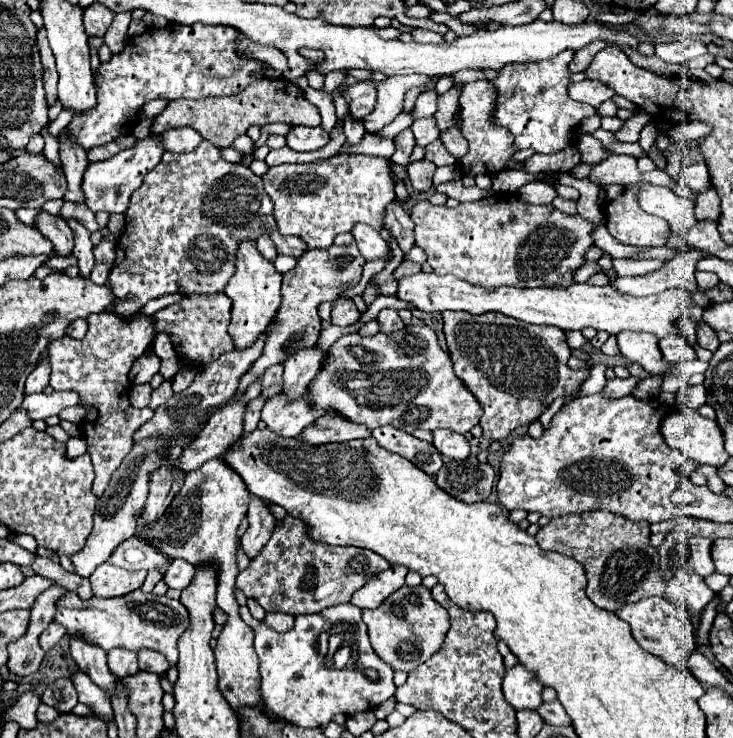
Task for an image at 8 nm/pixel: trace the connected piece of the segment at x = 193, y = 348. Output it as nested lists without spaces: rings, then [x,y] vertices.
[[[224,292],[210,294],[210,296],[192,294],[192,296],[186,296],[178,304],[158,310],[154,316],[154,326],[156,326],[156,332],[160,332],[160,330],[172,332],[172,344],[174,344],[180,360],[194,360],[198,364],[210,364],[222,352],[234,350],[232,338],[228,334],[230,306],[232,304]]]

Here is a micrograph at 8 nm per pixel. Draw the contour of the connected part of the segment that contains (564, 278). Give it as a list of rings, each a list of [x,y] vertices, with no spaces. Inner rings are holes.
[[[502,194],[502,196],[490,196],[478,202],[466,202],[466,204],[458,204],[456,208],[448,208],[448,206],[434,206],[428,200],[420,200],[412,206],[410,210],[412,222],[416,224],[416,246],[420,246],[426,256],[428,256],[428,264],[434,268],[436,274],[454,274],[460,280],[466,280],[470,284],[480,284],[482,288],[500,288],[500,286],[516,286],[516,288],[536,288],[536,286],[570,286],[572,284],[572,274],[584,264],[584,252],[594,244],[590,238],[590,230],[592,224],[588,220],[584,220],[582,216],[564,216],[560,210],[556,210],[552,204],[542,204],[542,206],[532,206],[532,204],[524,204],[520,202],[514,194]]]

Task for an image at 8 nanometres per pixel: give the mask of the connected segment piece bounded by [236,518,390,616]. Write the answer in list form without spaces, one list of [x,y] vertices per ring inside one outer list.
[[[286,518],[278,522],[272,538],[260,550],[260,556],[254,556],[248,568],[238,574],[236,586],[246,596],[254,598],[266,612],[284,612],[292,616],[318,614],[324,608],[350,602],[352,594],[358,592],[370,576],[388,566],[390,564],[372,550],[316,544],[308,540],[302,520]]]

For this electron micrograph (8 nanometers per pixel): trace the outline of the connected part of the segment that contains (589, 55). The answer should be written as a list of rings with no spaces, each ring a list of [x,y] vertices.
[[[596,40],[596,42],[590,42],[590,44],[586,44],[584,48],[580,48],[580,50],[574,54],[574,60],[570,62],[570,70],[572,70],[572,72],[582,72],[582,70],[586,70],[588,64],[592,62],[594,54],[600,52],[604,46],[606,46],[606,44],[604,44],[602,40]]]

